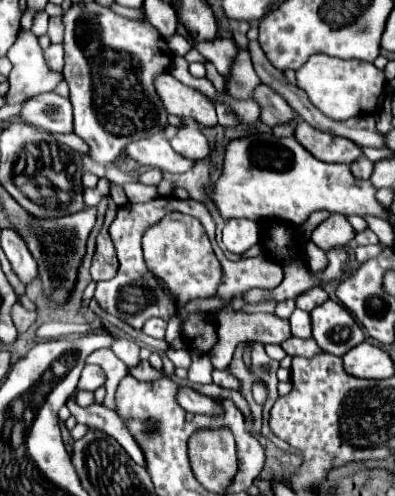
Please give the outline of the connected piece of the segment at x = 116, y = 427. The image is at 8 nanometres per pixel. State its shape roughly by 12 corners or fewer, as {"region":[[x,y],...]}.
{"region":[[67,399],[71,415],[111,435],[137,465],[145,457],[115,411],[105,405],[79,407]]}

